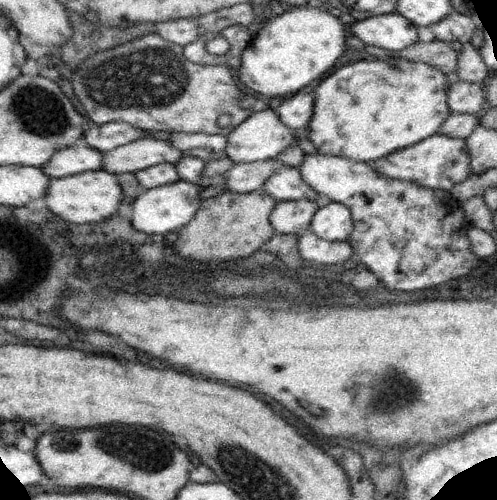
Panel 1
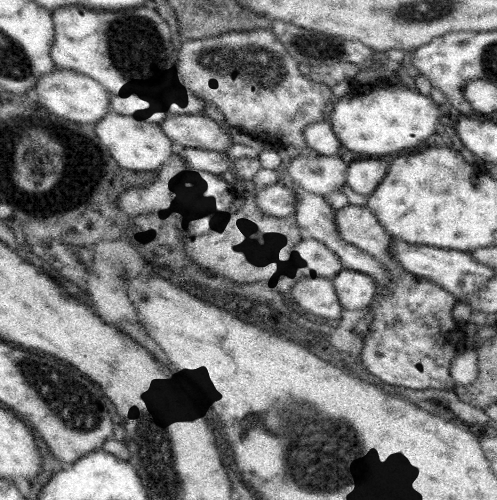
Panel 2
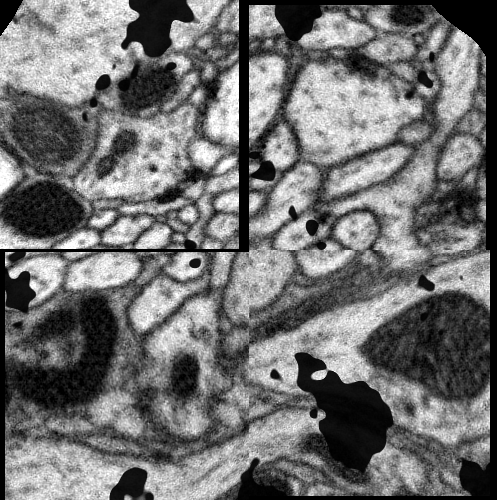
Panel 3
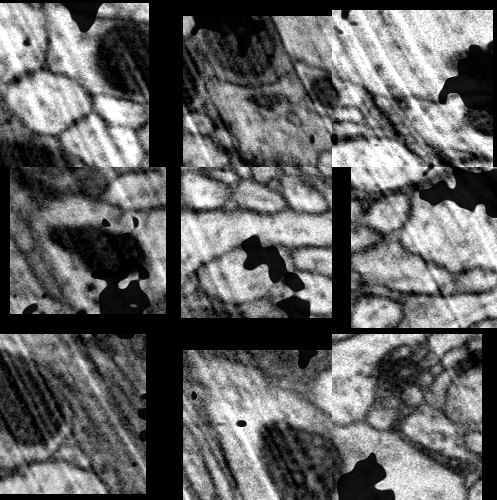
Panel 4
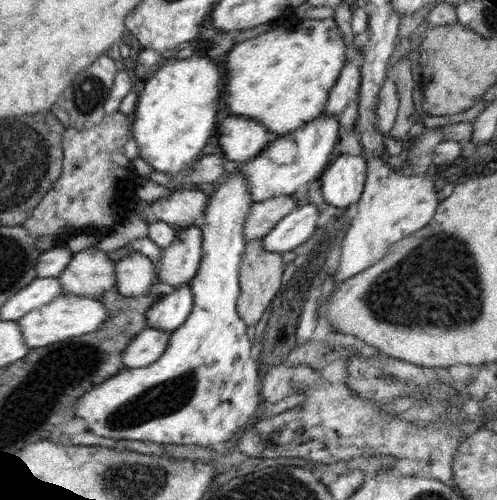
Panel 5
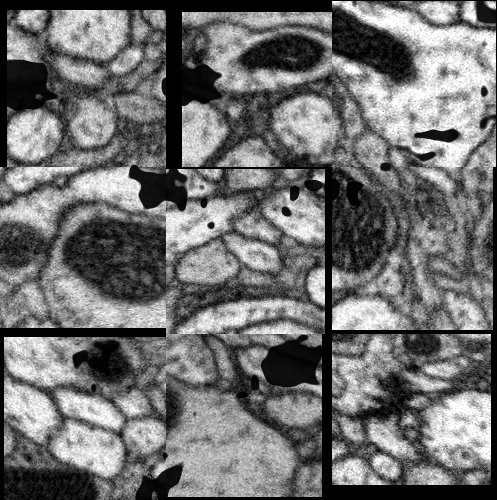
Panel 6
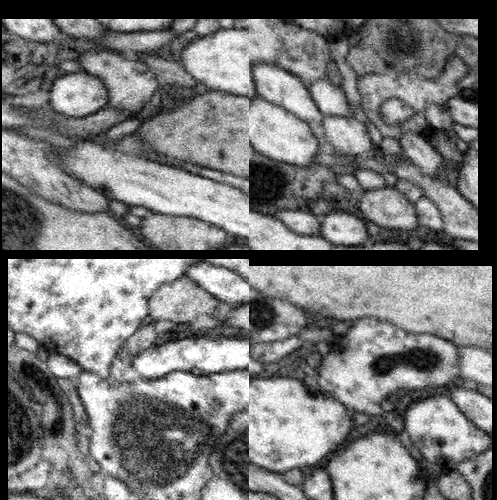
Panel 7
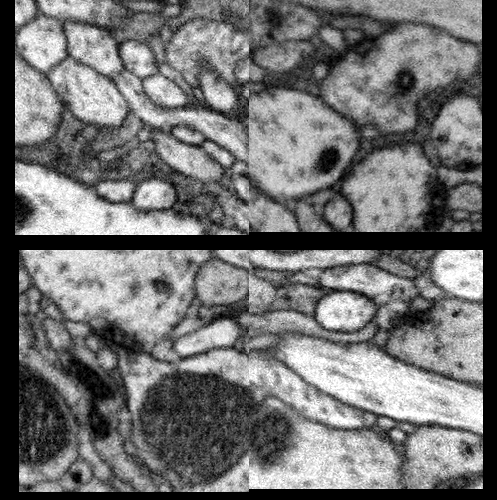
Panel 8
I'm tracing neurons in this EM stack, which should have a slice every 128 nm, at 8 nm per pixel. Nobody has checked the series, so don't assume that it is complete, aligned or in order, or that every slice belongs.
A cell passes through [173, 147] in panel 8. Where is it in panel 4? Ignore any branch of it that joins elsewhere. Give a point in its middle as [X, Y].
[249, 195]

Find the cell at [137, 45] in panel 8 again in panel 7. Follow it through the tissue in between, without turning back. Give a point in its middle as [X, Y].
[330, 100]

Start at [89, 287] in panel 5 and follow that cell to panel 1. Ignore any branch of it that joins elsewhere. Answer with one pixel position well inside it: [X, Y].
[134, 157]

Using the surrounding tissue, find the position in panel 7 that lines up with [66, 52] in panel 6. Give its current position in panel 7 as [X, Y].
[110, 28]

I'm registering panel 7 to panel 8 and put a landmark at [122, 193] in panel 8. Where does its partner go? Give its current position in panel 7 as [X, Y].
[298, 225]

